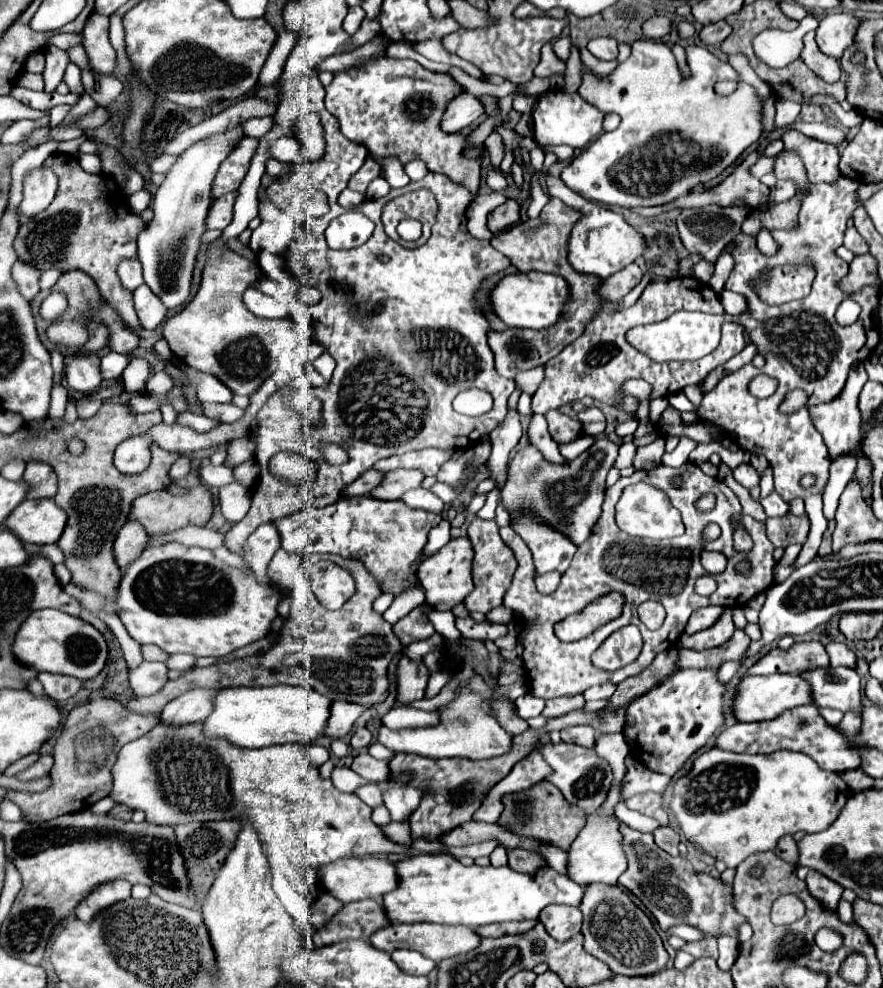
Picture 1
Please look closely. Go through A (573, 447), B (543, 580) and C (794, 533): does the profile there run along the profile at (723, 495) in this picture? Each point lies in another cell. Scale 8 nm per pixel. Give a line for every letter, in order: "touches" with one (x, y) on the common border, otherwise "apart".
A: apart
B: touches (546, 593)
C: touches (768, 537)

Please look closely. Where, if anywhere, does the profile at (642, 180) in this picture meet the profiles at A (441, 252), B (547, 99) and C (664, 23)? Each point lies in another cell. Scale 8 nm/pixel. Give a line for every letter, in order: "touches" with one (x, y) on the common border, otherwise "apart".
A: apart
B: touches (589, 102)
C: touches (654, 39)

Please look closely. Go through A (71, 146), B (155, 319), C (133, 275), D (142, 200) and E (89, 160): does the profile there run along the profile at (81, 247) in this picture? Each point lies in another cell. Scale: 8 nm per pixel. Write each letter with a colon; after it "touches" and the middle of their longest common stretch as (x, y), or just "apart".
A: touches (66, 153)
B: touches (135, 310)
C: touches (117, 273)
D: touches (129, 206)
E: touches (84, 169)

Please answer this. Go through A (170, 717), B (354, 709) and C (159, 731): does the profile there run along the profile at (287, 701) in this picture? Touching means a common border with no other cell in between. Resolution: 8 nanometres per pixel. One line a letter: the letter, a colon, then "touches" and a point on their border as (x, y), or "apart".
A: touches (213, 705)
B: touches (328, 717)
C: touches (242, 746)

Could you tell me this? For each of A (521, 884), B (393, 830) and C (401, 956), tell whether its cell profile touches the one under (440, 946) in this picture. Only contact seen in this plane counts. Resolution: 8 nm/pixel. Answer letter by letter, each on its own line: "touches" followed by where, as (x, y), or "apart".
A: touches (436, 923)
B: apart
C: touches (416, 951)

